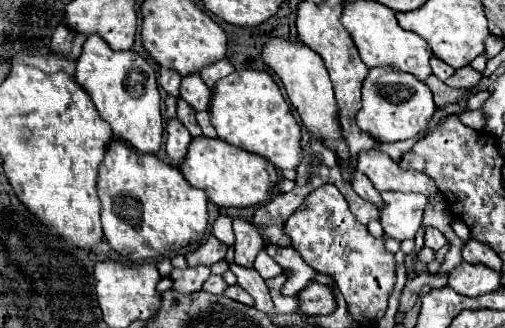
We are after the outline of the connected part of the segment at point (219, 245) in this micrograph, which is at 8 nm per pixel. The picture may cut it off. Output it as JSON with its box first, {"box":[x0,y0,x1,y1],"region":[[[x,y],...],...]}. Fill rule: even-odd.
{"box":[186,235,228,267],"region":[[[210,235],[202,245],[194,247],[192,251],[188,251],[186,253],[186,259],[188,259],[188,265],[190,267],[192,265],[200,265],[200,263],[212,265],[212,263],[224,259],[226,257],[226,251],[228,251],[228,247],[222,241],[218,241],[214,235]]]}

